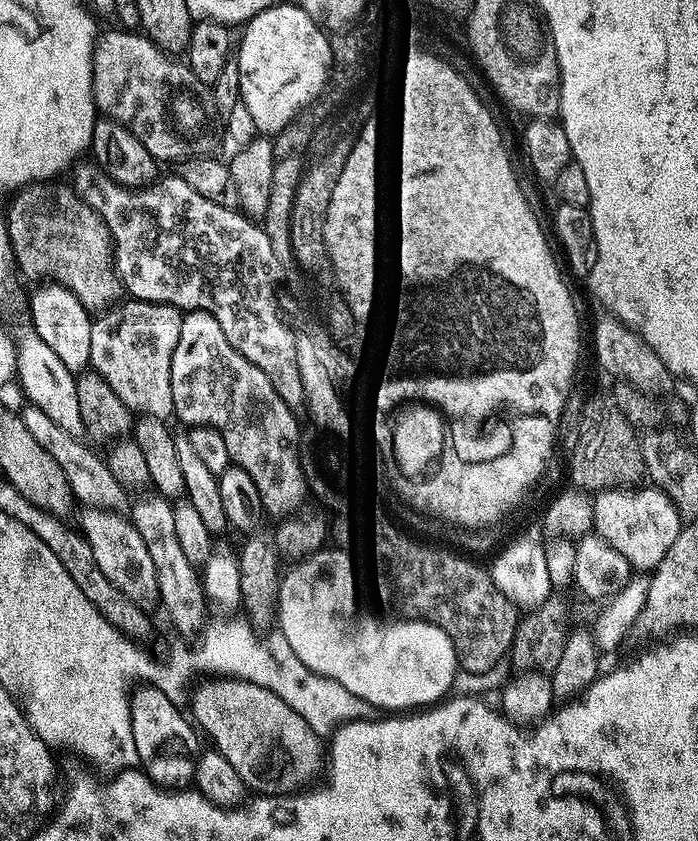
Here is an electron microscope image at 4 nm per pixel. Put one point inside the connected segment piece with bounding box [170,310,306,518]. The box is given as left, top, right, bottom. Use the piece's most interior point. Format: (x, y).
(214, 385)

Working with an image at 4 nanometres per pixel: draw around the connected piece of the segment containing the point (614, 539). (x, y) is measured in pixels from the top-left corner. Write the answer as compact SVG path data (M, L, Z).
M655 486L644 487L611 488L609 492L601 492L592 500L592 527L595 535L614 546L614 550L618 550L618 554L622 554L622 558L626 558L632 569L640 574L651 573L659 566L682 527L678 510L667 494Z

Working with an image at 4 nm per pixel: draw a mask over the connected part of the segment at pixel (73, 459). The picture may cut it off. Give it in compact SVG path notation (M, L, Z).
M28 406L25 409L22 415L26 422L26 430L30 430L30 434L34 434L34 439L45 450L50 450L54 462L62 466L62 474L66 474L66 482L70 482L73 497L79 503L81 500L84 508L101 508L107 512L127 513L130 508L130 494L122 486L122 482L118 482L118 478L110 474L107 459L101 453L99 456L98 453L91 452L96 450L89 447L80 436L72 436L66 430L62 430L62 426L58 426L58 422L54 422L54 418L49 418L41 408Z

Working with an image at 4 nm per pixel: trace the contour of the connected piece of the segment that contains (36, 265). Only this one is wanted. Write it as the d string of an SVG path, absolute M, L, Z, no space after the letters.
M37 182L29 184L11 197L12 205L8 208L8 237L12 247L15 267L28 280L61 284L89 313L99 314L112 307L122 296L120 275L114 263L114 245L106 222L90 207L84 197L76 193L75 187L60 182Z

